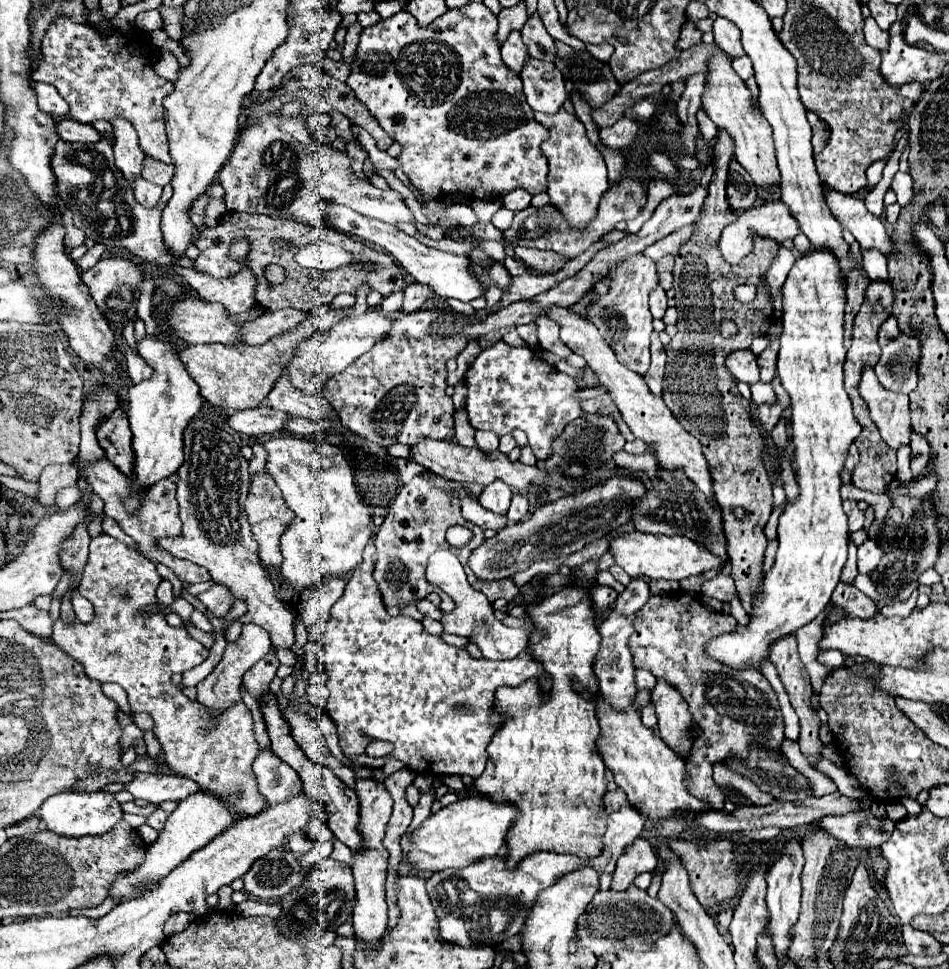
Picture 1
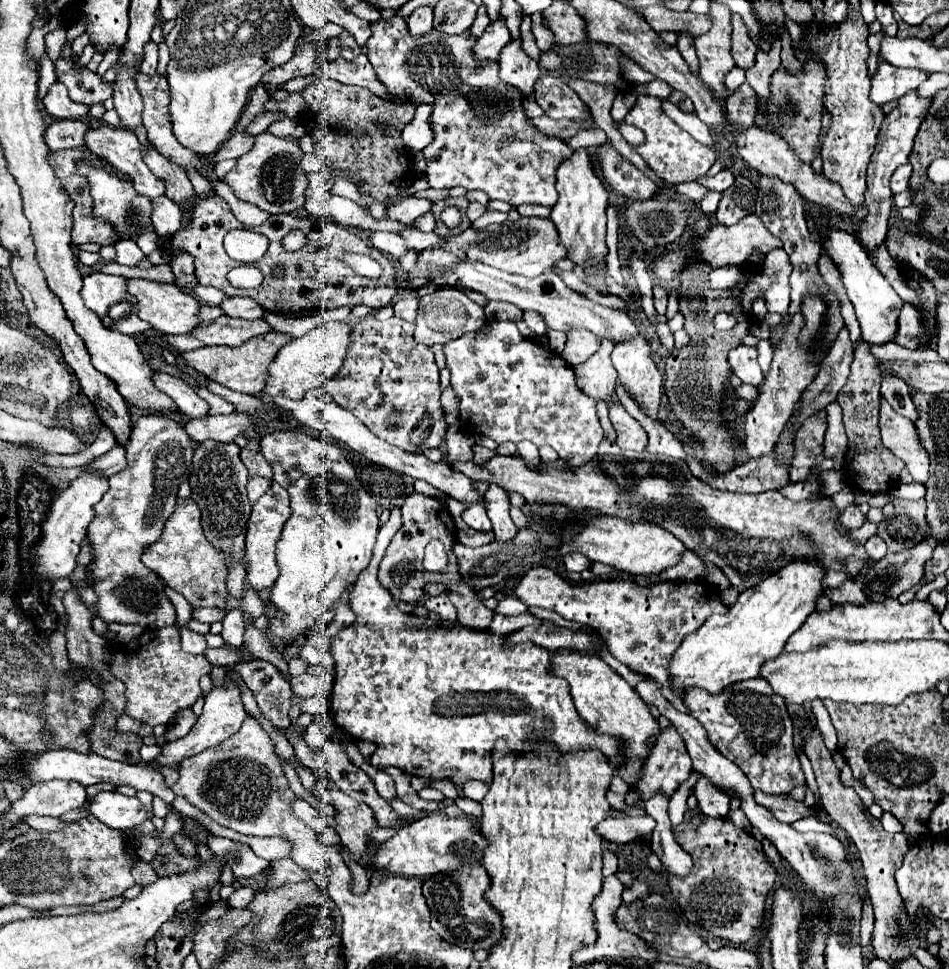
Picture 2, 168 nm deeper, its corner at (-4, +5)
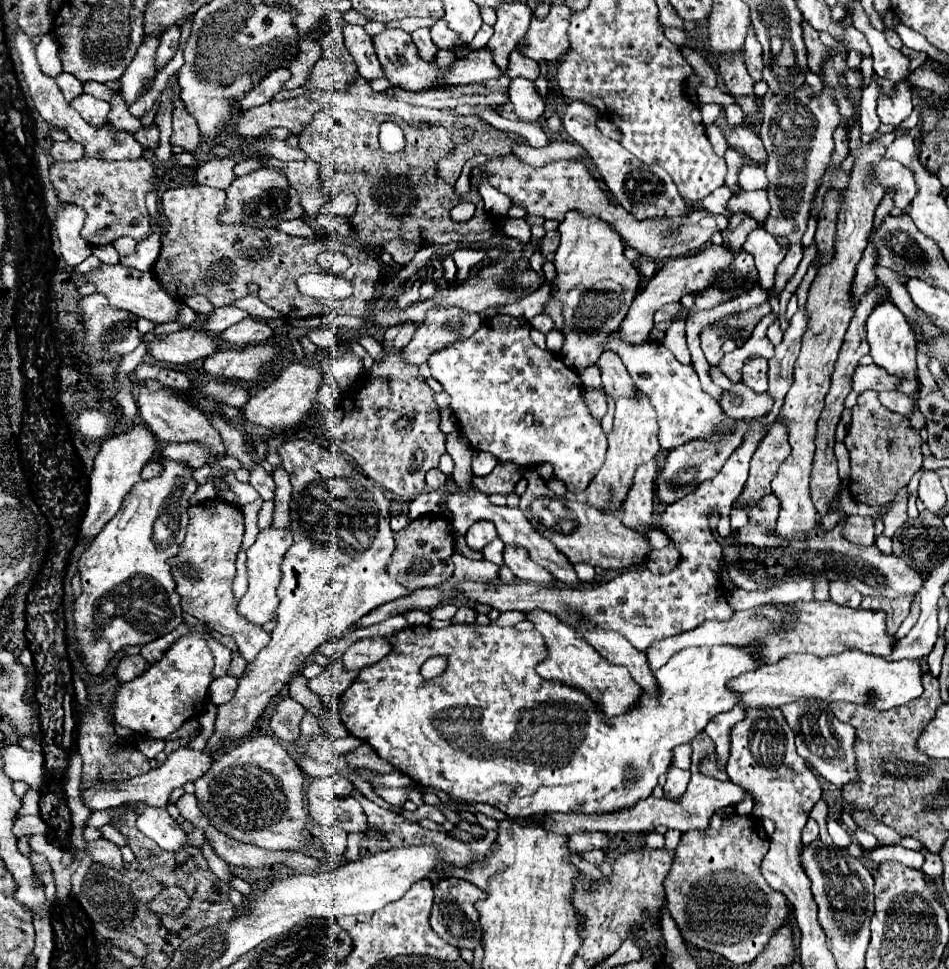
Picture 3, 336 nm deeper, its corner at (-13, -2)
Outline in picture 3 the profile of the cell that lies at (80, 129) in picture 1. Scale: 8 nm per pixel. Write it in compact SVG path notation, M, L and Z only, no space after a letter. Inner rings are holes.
M68 141L68 143L52 143L50 155L56 161L78 161L84 157L84 147L76 141Z

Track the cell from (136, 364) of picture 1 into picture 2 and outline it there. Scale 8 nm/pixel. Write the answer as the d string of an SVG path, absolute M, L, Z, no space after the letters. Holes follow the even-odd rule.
M153 372L153 382L161 392L169 394L175 400L175 404L179 406L179 410L185 412L187 416L201 418L207 414L207 410L209 410L207 402L201 400L185 380L165 374L165 372Z

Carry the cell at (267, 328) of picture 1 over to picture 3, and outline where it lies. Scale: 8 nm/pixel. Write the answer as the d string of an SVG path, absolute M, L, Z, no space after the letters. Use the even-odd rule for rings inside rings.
M180 329L170 335L142 335L150 357L164 363L190 363L212 355L218 349L218 337L196 329Z

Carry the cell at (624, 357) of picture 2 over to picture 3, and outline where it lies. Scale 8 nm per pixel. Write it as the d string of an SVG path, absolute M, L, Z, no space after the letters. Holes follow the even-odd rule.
M638 393L636 401L624 401L624 399L616 401L614 427L608 433L608 453L602 469L598 471L598 475L592 479L592 483L584 493L575 494L568 491L565 497L568 500L588 503L596 509L604 509L604 507L620 509L620 503L626 501L626 495L634 485L634 475L638 465L654 459L656 453L660 451L656 435L658 435L656 411L652 409L652 403L648 401L648 397Z

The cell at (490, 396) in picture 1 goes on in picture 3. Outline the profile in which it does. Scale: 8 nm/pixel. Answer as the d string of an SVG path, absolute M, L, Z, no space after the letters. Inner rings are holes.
M496 315L496 317L492 317L490 321L484 321L484 323L480 325L480 329L478 329L472 337L460 339L460 341L456 341L456 343L448 345L444 351L432 353L432 355L428 357L428 365L430 365L430 369L432 369L432 377L434 377L434 379L444 387L444 391L450 395L450 409L452 409L452 413L454 413L454 417L456 417L458 429L460 429L460 433L468 439L468 443L472 445L472 449L486 451L486 453L494 455L500 463L510 461L510 463L514 463L514 465L518 465L518 467L536 467L536 465L540 465L540 463L550 463L550 465L554 465L554 475L556 475L556 479L560 479L560 481L566 485L566 489L572 491L572 493L582 493L582 491L590 485L592 477L596 477L596 473L600 471L600 465L604 463L604 453L606 453L606 449L608 449L608 441L606 441L606 435L604 435L604 431L602 431L600 421L598 421L596 417L592 417L592 413L588 411L586 403L582 401L582 381L580 381L578 373L572 371L570 367L566 367L560 357L556 357L556 355L550 353L550 351L542 351L542 349L538 349L538 347L532 343L532 339L530 339L530 323L528 323L528 321L516 319L516 317L508 317L508 315Z

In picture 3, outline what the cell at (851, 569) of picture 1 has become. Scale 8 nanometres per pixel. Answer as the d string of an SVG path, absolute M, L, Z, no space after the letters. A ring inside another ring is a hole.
M902 487L894 501L892 501L892 509L888 511L886 519L884 519L884 535L892 537L896 533L898 527L902 527L908 521L908 487Z

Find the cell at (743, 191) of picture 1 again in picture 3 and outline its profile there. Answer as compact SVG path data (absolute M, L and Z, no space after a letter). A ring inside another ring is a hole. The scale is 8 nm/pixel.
M736 213L732 219L730 219L730 225L728 225L728 229L722 233L722 239L724 239L724 247L728 247L730 251L742 251L742 245L744 245L744 241L746 241L746 237L748 237L748 233L752 231L752 229L756 229L758 227L758 223L752 219L752 217L748 217L748 215L744 215L744 213Z

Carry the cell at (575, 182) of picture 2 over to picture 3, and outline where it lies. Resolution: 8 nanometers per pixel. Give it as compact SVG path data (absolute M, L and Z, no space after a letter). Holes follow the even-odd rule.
M576 211L566 213L558 231L562 239L556 249L556 277L550 281L550 287L552 295L562 301L564 345L560 355L568 367L582 371L598 361L602 345L606 343L606 339L590 339L586 335L596 331L610 335L618 331L640 289L640 271L636 265L626 261L622 237L598 217L584 217Z

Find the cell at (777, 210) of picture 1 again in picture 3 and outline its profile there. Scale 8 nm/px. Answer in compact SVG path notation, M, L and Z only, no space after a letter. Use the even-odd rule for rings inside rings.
M710 245L706 247L704 251L696 253L696 255L690 255L690 257L674 257L674 259L668 259L662 269L644 285L644 289L636 295L634 303L632 303L632 309L628 311L626 319L622 321L620 325L620 337L630 343L630 345L644 345L648 343L648 335L652 333L654 329L654 323L652 323L652 317L654 313L666 305L666 303L676 303L680 301L680 297L684 293L692 293L692 291L698 291L698 289L704 289L708 283L712 283L712 277L716 277L718 271L726 269L730 263L732 263L732 257L734 253L728 253L728 249L724 249L724 245Z

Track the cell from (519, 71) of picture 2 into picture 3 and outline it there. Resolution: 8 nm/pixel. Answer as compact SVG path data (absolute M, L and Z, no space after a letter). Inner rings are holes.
M520 77L512 79L510 101L520 121L538 121L544 113L544 99L534 91L532 81L524 81Z

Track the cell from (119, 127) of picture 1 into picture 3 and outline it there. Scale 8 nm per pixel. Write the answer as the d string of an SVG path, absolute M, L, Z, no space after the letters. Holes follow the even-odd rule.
M146 37L142 41L136 57L128 65L124 77L120 77L120 91L128 105L132 105L134 101L138 101L142 97L144 85L150 81L150 77L156 75L154 57L156 57L158 43L160 43L158 37Z

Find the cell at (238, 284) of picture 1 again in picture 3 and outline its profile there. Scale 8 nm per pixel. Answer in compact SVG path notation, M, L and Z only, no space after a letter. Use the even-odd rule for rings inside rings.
M244 319L232 327L228 327L224 333L220 333L220 341L228 347L244 347L244 345L256 345L272 339L272 329L256 319Z

